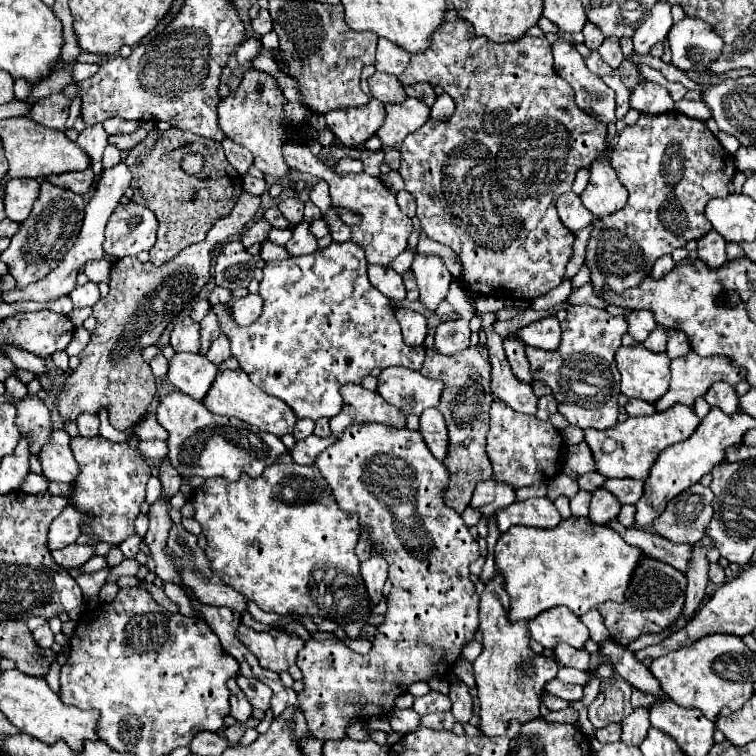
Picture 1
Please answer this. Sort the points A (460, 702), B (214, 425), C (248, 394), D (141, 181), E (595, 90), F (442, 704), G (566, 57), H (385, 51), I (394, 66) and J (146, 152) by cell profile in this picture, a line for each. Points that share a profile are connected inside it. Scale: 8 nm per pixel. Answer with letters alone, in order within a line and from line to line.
A
B
C
D J
E G
F
H I

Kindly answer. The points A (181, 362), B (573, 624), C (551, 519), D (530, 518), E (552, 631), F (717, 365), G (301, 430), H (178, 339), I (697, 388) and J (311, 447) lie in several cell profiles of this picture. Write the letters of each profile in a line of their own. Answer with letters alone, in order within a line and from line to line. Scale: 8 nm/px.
A
B E
C D
F I
G
H
J

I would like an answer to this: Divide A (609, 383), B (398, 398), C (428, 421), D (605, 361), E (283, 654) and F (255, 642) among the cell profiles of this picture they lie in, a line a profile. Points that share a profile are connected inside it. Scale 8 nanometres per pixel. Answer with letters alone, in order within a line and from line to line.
A D
B
C
E F

